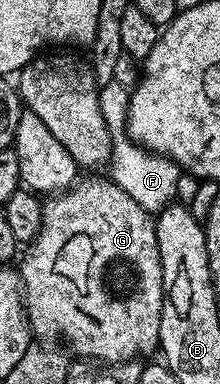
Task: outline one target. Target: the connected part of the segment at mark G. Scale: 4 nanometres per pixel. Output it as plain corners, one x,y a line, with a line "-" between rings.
101,175
86,176
89,177
86,179
86,181
84,181
84,179
78,180
76,183
70,185
68,189
56,194
56,196
54,196
52,199
44,202
45,210
43,211
43,223
41,224
39,235
28,246
29,254
27,254
25,258
23,258
24,256
20,258
20,261
22,260
21,265
19,264
21,288
23,290
23,300
25,302
25,314
29,317
29,327
33,330
34,338
60,339
67,346
70,354
76,355
76,353
78,353
79,356
90,357
90,359
93,361
113,361
109,363
124,363
134,359
141,359
141,356
143,356
144,353
149,353
152,351
152,349
156,350
158,348
161,339
161,336
159,335
159,323
161,322
161,312
163,311
163,303
165,302
165,298
167,296
167,290
165,284
163,283
163,267
161,266
161,260
159,259
159,247
157,246
157,226
154,218
150,216
150,214
146,213
139,203
135,203
135,200
131,199
130,195
127,195
126,191
121,190
115,182
111,181
110,179
106,179
104,176
102,176
102,178
97,176

